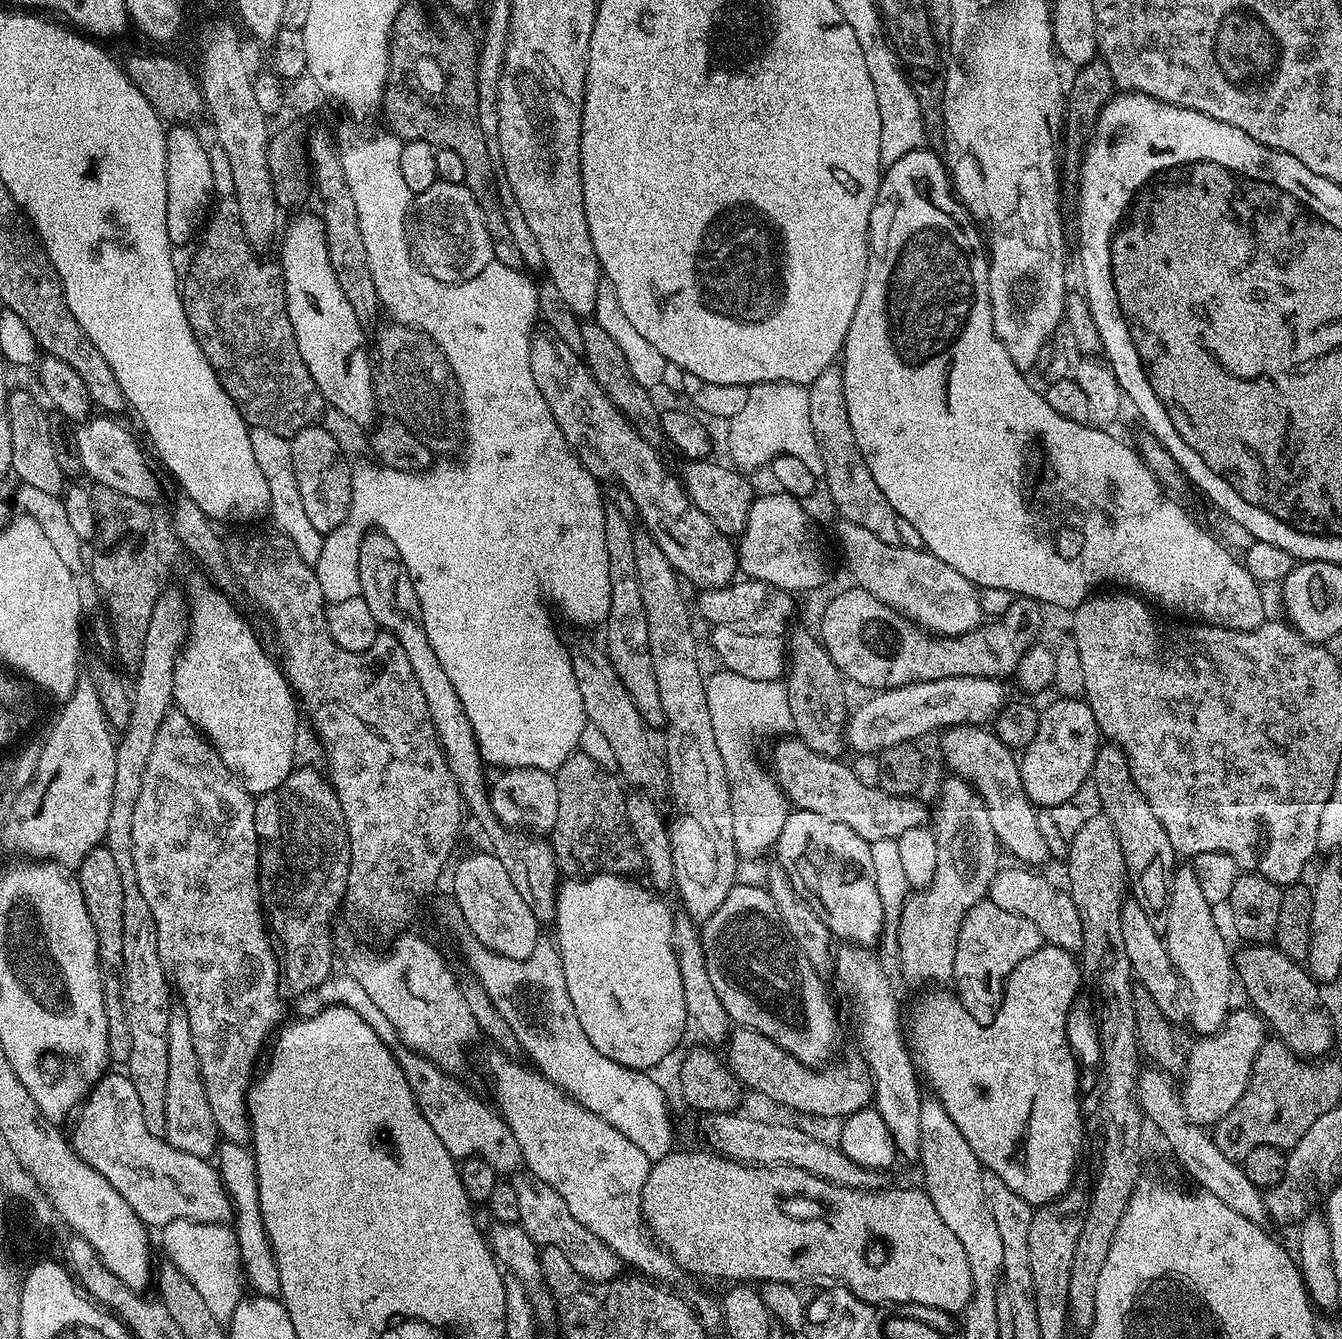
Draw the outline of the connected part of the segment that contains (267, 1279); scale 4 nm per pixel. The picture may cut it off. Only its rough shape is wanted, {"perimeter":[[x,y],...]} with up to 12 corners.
{"perimeter":[[251,1147],[214,1153],[232,1200],[240,1261],[257,1296],[280,1294]]}

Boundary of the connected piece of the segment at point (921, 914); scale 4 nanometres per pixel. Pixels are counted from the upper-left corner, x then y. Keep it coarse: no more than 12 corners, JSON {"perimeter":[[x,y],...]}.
{"perimeter":[[955,774],[938,870],[894,928],[908,984],[953,979],[959,928],[1002,867],[988,807]]}

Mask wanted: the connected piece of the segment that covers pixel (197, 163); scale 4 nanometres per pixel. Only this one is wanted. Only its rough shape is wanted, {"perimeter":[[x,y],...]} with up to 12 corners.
{"perimeter":[[167,129],[166,234],[197,239],[214,204],[208,148]]}

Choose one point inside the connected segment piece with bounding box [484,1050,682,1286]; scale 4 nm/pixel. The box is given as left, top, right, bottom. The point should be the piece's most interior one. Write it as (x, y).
(600, 1173)

